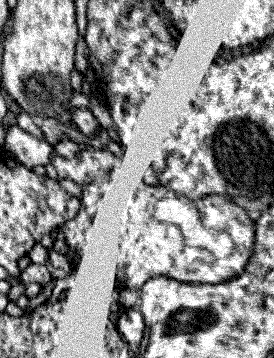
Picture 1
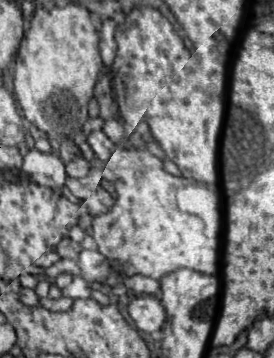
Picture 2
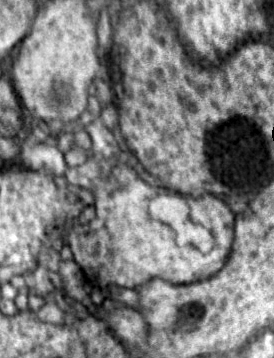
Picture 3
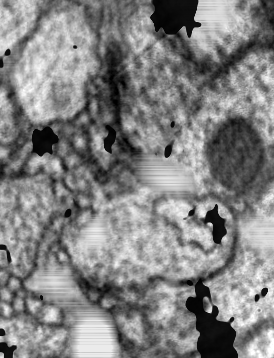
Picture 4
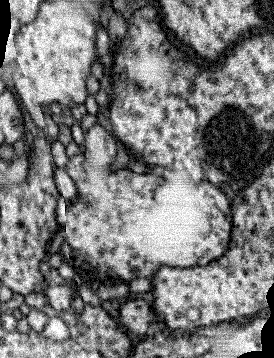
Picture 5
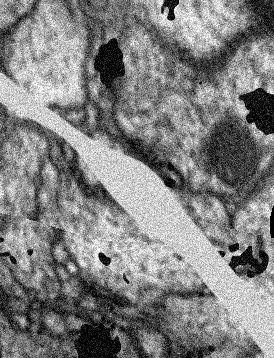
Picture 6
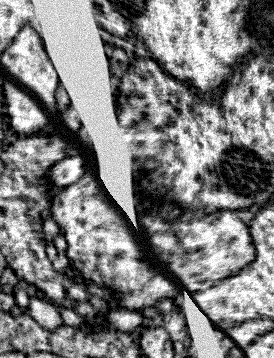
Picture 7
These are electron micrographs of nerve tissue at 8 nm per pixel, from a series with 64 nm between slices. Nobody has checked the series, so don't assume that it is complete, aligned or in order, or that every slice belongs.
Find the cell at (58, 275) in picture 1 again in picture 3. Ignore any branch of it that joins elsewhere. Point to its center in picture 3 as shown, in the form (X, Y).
(76, 285)

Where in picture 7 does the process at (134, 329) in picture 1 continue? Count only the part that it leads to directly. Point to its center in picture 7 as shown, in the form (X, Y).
(156, 343)

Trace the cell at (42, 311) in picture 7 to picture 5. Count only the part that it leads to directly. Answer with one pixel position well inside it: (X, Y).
(38, 321)

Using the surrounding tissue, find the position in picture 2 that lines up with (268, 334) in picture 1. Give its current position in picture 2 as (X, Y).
(239, 311)

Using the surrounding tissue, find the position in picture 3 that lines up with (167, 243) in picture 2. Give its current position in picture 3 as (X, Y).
(139, 251)

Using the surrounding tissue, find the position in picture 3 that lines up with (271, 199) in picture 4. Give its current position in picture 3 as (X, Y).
(273, 200)

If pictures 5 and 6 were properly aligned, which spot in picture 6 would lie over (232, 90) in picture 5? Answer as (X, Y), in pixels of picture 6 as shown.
(231, 93)

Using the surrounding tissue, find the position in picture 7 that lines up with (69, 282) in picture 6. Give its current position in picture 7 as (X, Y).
(57, 262)

